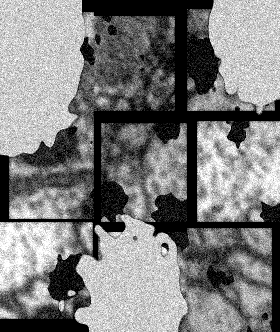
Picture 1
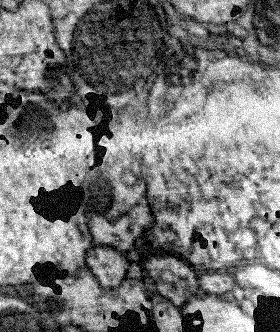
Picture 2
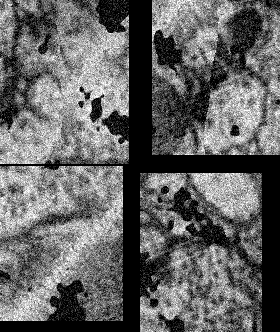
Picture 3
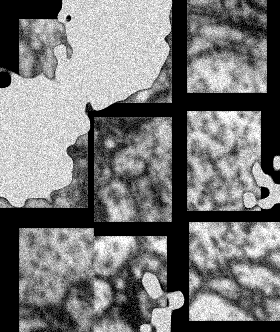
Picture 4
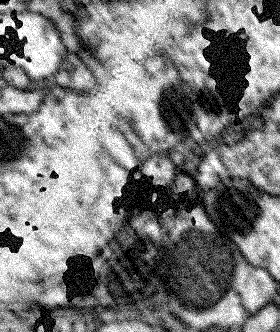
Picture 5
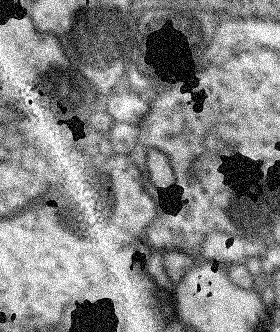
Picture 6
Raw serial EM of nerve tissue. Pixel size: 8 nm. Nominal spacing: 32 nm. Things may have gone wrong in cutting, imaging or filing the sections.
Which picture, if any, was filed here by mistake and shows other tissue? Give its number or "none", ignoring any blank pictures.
none

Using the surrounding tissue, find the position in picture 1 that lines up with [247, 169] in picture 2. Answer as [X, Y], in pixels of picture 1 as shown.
[248, 160]

